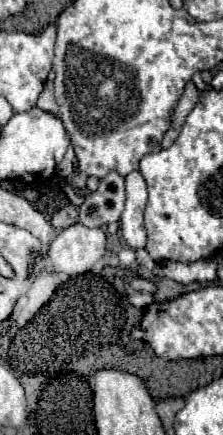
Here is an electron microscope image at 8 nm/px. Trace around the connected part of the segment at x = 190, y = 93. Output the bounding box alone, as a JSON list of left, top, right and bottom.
[161,83,199,149]

